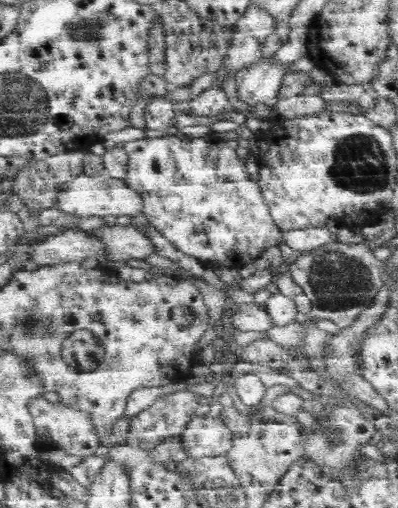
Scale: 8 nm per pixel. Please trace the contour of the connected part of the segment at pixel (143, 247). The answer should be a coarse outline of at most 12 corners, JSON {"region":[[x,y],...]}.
{"region":[[117,224],[90,233],[106,243],[108,267],[156,254],[136,226]]}

